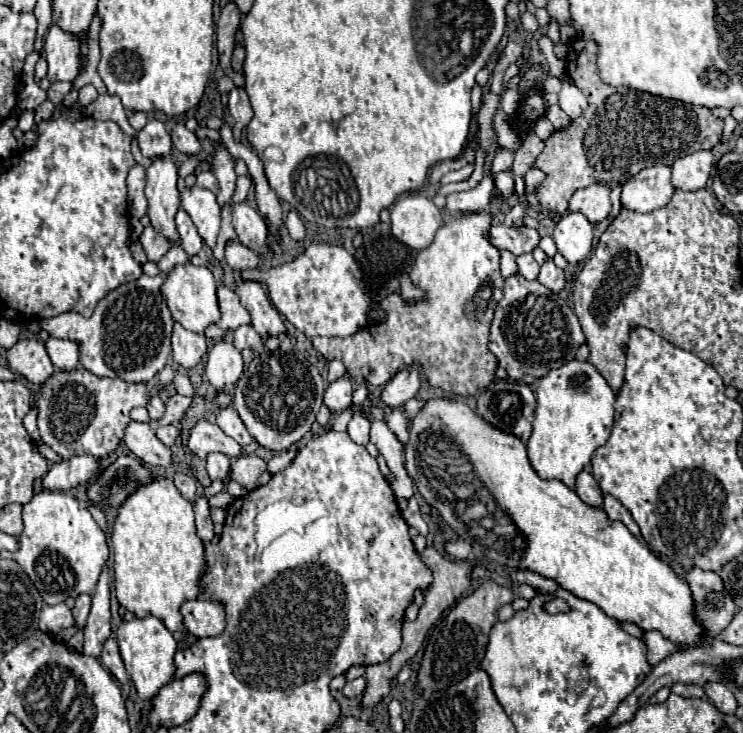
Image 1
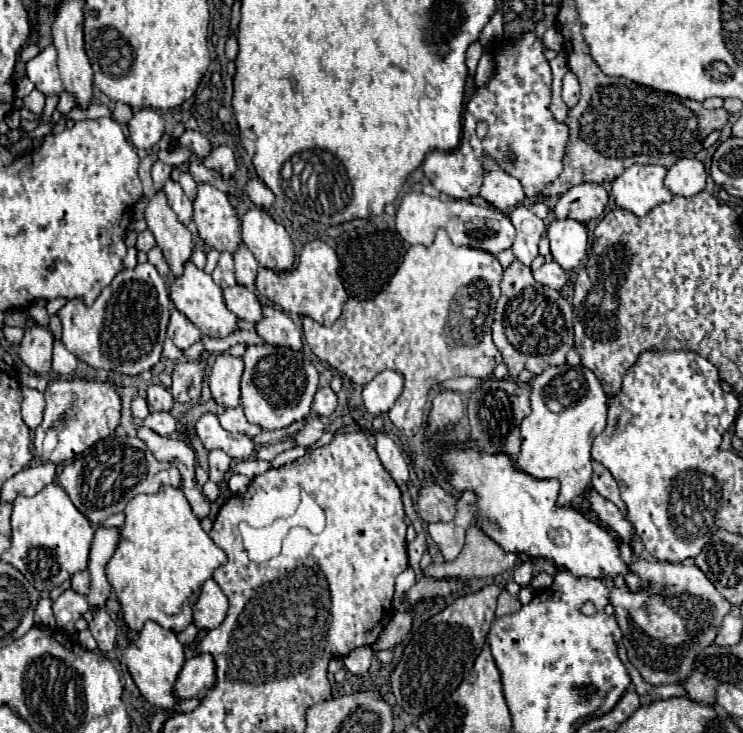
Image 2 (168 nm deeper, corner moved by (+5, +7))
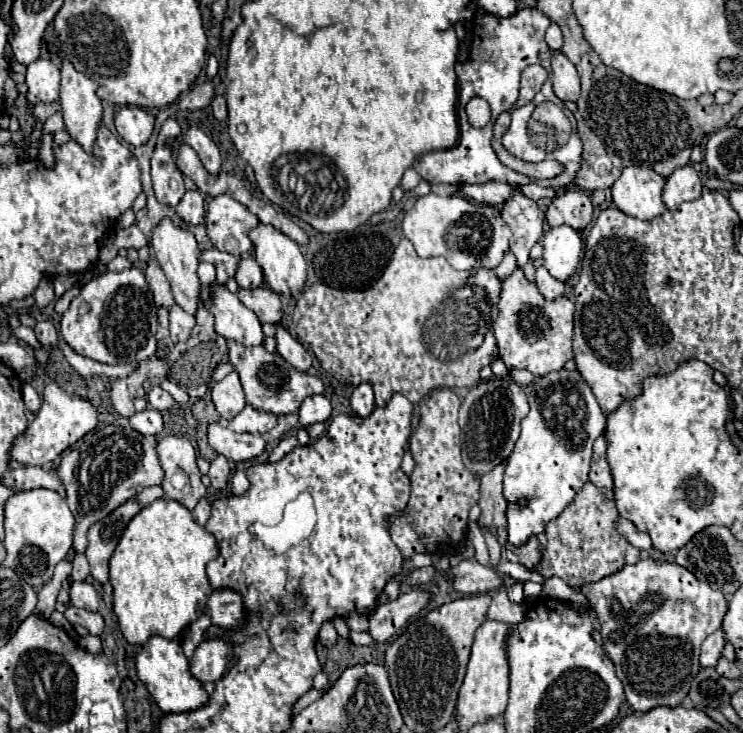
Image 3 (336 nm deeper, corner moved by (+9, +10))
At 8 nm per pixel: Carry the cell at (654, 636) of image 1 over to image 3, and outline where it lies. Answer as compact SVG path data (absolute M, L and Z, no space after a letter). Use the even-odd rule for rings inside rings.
M651 558L647 560L639 560L637 564L629 564L625 566L623 570L619 570L617 574L611 574L611 576L605 576L603 580L595 582L595 584L585 584L579 588L579 592L583 596L587 596L589 600L589 606L591 610L597 614L597 620L601 624L601 638L603 638L603 648L607 652L607 656L611 658L611 662L615 664L615 674L619 676L619 680L623 682L623 688L625 688L625 698L627 698L627 704L631 706L631 710L635 712L647 712L651 708L657 708L657 706L667 706L667 708L675 708L683 702L683 698L687 696L689 692L689 686L691 686L691 680L697 676L699 672L699 648L703 644L703 640L711 634L711 632L717 632L721 628L721 622L723 622L723 616L727 612L727 600L725 596L719 592L719 590L713 590L709 584L705 582L699 582L689 570L681 568L679 564L675 562L655 562Z

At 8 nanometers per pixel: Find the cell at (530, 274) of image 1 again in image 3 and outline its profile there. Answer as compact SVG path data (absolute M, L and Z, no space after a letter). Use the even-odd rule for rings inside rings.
M513 192L503 208L501 208L501 218L505 224L511 228L511 252L517 256L517 266L523 268L529 260L529 250L531 246L541 238L543 234L543 222L545 222L545 212L537 206L535 200L527 198L521 192Z

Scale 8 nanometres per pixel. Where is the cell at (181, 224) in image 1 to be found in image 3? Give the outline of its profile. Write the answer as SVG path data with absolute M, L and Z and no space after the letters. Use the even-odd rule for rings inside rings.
M175 138L169 139L165 148L157 148L151 158L151 180L153 180L155 198L167 206L175 206L185 194L183 174L179 172L173 160L174 143Z

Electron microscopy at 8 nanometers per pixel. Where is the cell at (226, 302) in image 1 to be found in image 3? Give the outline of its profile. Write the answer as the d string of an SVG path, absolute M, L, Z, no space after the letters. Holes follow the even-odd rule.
M239 288L237 298L249 310L253 310L263 324L277 324L283 318L279 294L275 294L269 288L255 288L255 290L243 290L243 288Z

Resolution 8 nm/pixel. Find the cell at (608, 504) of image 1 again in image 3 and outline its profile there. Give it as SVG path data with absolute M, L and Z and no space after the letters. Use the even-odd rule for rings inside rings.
M599 436L595 440L593 446L593 460L591 460L591 472L589 472L589 480L595 486L601 488L613 488L613 478L611 478L611 470L607 464L607 436Z

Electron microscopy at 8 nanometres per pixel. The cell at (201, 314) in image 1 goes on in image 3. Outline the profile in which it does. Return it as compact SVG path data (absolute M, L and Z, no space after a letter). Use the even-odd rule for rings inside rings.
M211 284L209 290L215 292L215 296L207 302L211 304L211 312L215 316L217 334L245 346L261 346L265 342L265 334L255 312L245 308L225 286Z

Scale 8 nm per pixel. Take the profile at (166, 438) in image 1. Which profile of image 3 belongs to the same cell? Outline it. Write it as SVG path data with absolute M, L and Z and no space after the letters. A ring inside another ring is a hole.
M147 408L143 412L133 414L129 420L131 420L131 428L143 436L159 436L163 432L163 418L159 410Z

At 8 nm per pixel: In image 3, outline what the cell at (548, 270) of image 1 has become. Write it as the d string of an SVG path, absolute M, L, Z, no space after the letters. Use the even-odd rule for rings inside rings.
M539 266L537 268L537 278L535 278L535 284L539 288L539 292L543 294L545 300L557 300L559 296L563 296L563 290L565 290L565 284L555 280L545 266Z

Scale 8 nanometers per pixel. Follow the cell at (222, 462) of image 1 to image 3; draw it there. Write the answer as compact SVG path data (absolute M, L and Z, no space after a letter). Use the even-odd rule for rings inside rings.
M217 456L213 462L211 462L211 468L209 468L209 478L211 478L211 486L213 488L227 488L227 482L229 482L229 474L231 474L231 468L229 468L229 462L225 456Z

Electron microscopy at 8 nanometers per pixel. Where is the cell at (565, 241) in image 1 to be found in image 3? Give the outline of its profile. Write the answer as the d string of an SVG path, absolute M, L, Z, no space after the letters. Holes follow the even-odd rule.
M571 226L551 228L543 236L543 266L557 280L567 282L583 258L583 240Z

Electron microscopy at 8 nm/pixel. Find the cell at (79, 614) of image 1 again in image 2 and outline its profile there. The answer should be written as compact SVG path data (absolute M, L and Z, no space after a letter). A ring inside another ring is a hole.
M79 571L71 577L71 589L77 591L79 595L87 595L89 591L89 573L87 571Z

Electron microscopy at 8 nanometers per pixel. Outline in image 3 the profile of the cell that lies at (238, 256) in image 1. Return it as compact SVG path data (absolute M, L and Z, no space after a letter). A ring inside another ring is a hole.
M245 256L245 258L241 258L235 280L237 280L239 288L259 288L263 282L263 270L253 258Z

